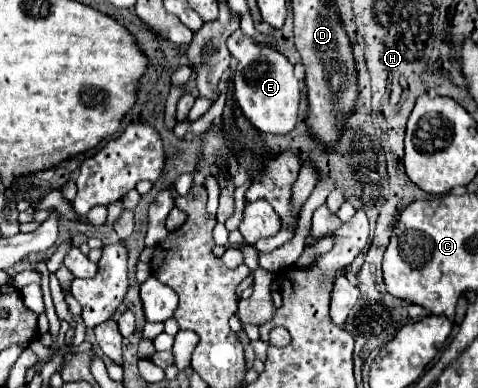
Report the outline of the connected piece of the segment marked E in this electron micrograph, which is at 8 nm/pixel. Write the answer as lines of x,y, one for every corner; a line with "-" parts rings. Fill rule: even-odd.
242,30
228,36
228,50
238,60
234,70
234,98
244,116
260,132
288,134
296,126
300,106
300,80
294,74
294,66
278,50
252,42

